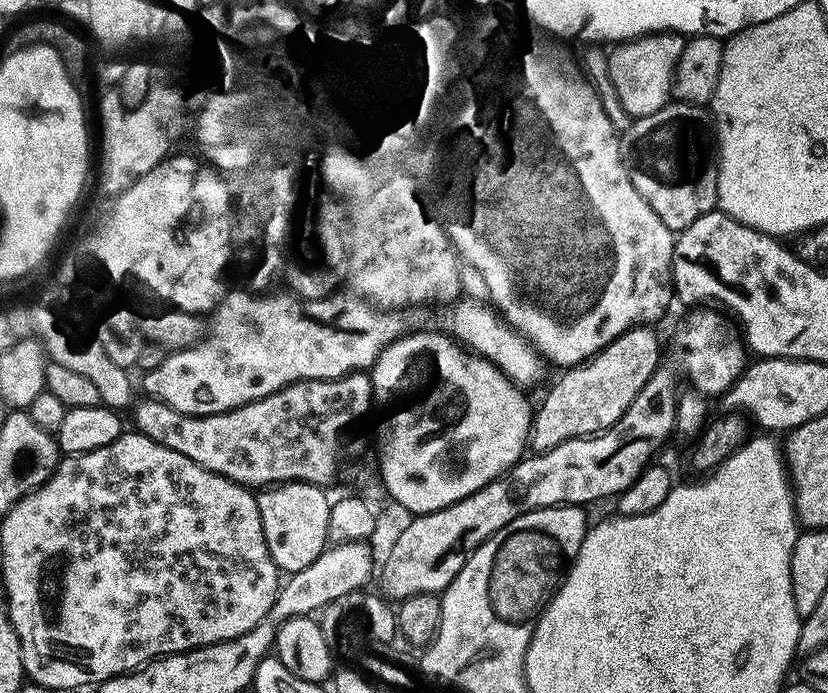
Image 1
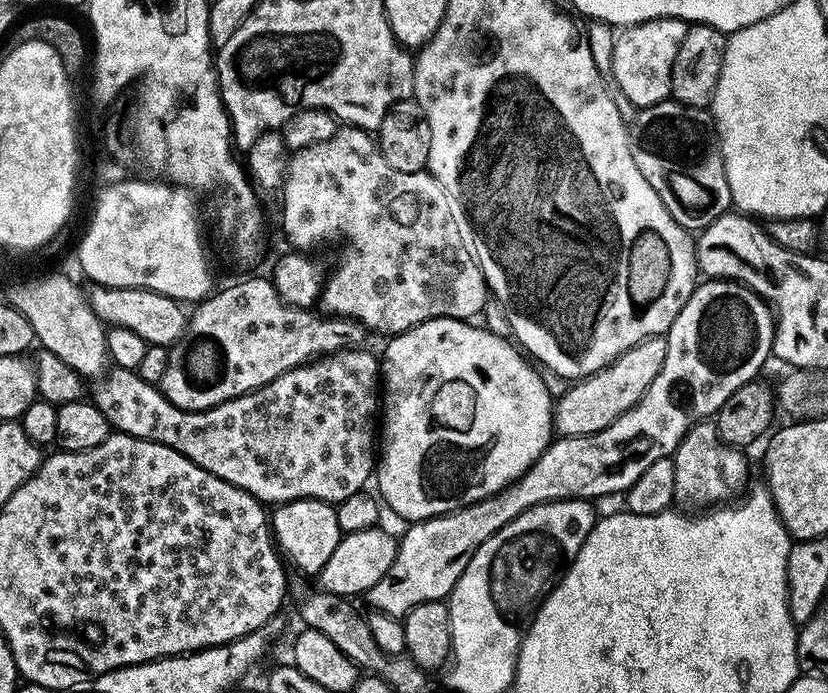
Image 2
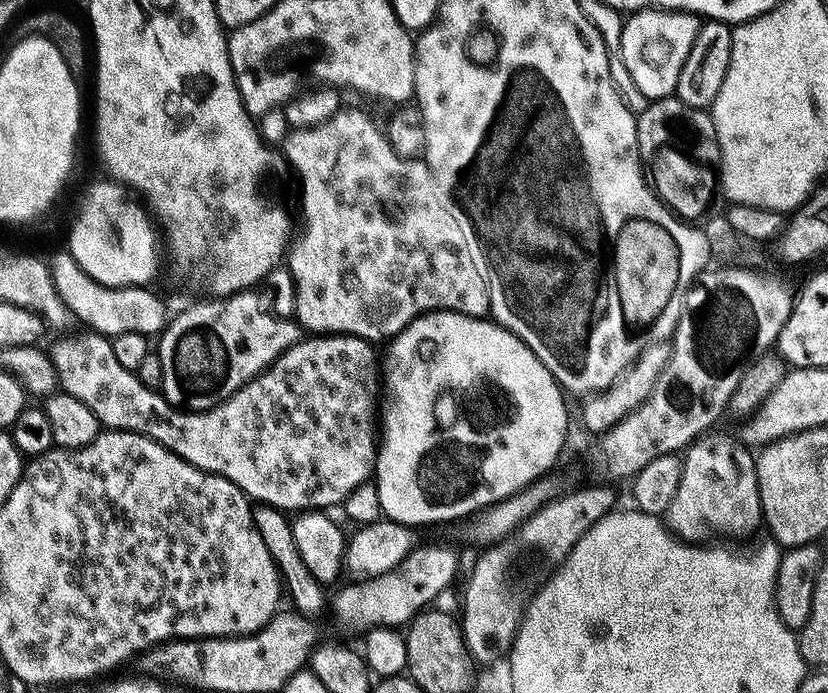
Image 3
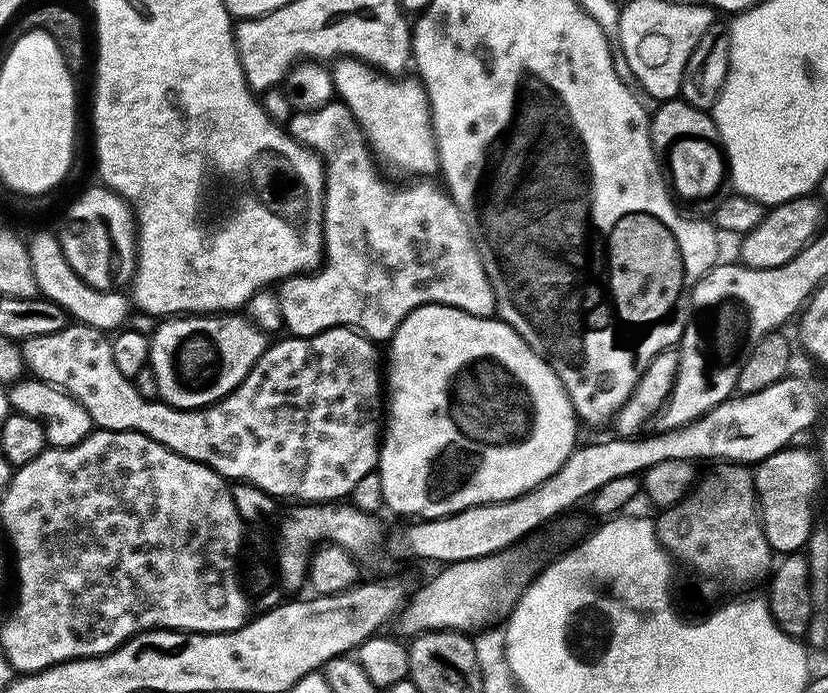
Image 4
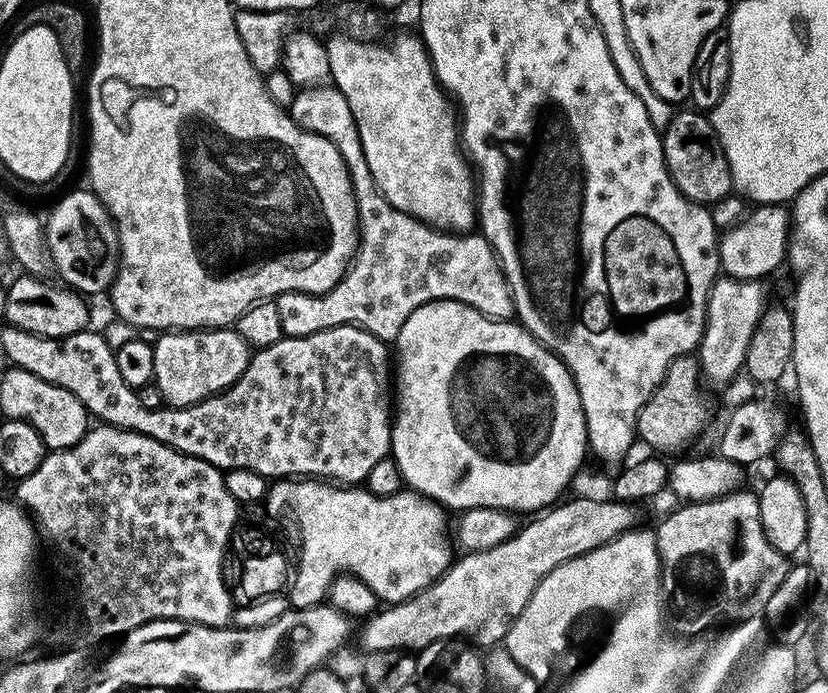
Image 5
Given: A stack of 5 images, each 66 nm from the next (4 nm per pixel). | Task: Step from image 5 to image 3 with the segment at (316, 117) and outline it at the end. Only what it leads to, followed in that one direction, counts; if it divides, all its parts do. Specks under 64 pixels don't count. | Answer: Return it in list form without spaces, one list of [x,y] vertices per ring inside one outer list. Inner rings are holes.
[[[346,108],[316,128],[291,131],[285,140],[284,152],[289,165],[295,168],[298,176],[300,174],[304,184],[304,216],[308,219],[308,229],[301,234],[300,241],[298,236],[291,249],[290,271],[297,290],[295,319],[305,333],[316,336],[357,336],[369,342],[391,342],[401,336],[419,316],[428,316],[432,312],[457,312],[477,318],[487,317],[491,313],[492,299],[488,293],[488,277],[481,251],[477,243],[467,236],[466,226],[459,217],[460,210],[447,189],[446,180],[433,172],[425,161],[401,158],[392,146],[389,135],[383,129],[381,131],[366,113]],[[409,186],[426,186],[426,194],[413,192]]]

